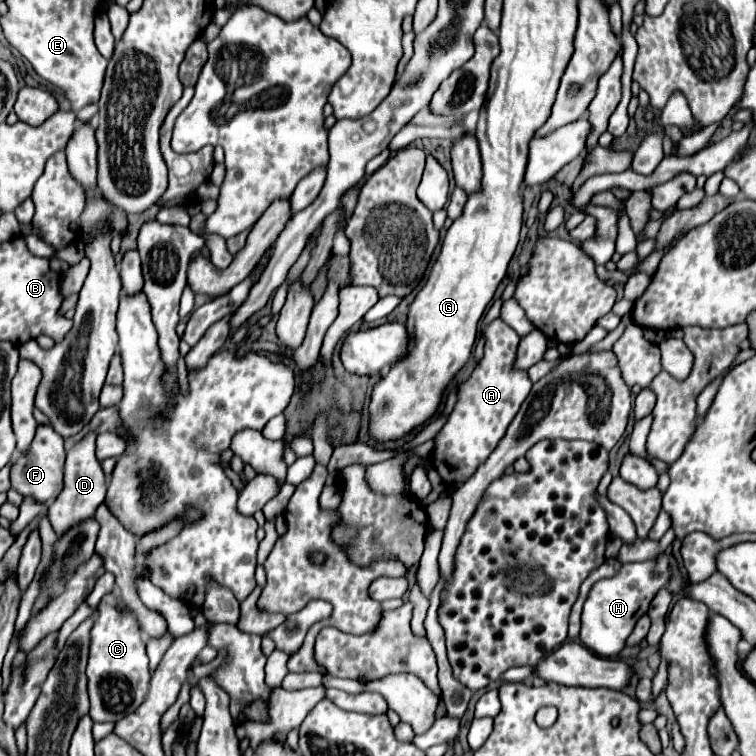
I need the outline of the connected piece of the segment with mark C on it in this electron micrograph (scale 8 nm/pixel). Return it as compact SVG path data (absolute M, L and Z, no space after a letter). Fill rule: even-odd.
M108 593L96 607L96 621L92 625L90 649L88 649L88 695L92 721L120 721L140 707L148 693L148 657L146 643L142 641L138 621L132 613L118 609L118 597Z

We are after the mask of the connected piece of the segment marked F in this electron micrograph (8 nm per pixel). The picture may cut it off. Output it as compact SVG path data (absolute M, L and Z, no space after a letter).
M38 425L28 451L20 453L14 459L14 465L10 469L10 487L16 489L24 497L32 497L38 503L50 503L62 491L63 470L64 439L58 437L50 425Z

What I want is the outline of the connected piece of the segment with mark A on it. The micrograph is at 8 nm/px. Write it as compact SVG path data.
M494 319L484 329L484 335L484 357L476 365L472 377L460 387L458 403L452 415L448 417L442 431L434 437L436 447L430 455L430 461L446 485L466 481L472 477L478 465L482 465L482 461L486 461L486 457L498 445L500 437L506 433L506 425L510 425L514 413L518 413L522 401L528 397L532 389L528 373L514 369L516 349L520 343L518 333L512 327L508 327L502 319Z

